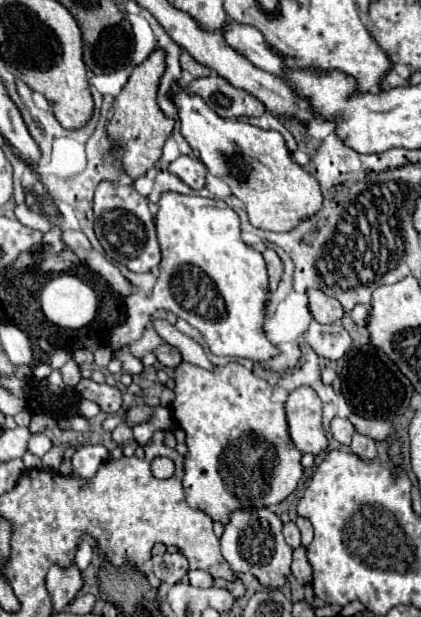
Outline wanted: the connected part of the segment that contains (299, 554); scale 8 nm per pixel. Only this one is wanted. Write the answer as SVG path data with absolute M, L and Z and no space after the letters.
M297 547L293 551L293 565L291 565L291 569L293 569L293 575L297 577L299 583L305 585L305 583L311 581L313 571L311 571L311 565L309 565L309 561L305 557L305 547Z

